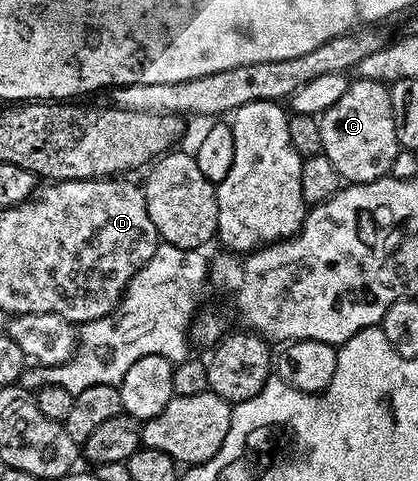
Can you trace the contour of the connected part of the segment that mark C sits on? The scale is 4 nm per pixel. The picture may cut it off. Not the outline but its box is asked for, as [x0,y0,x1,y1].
[319,77,401,184]

